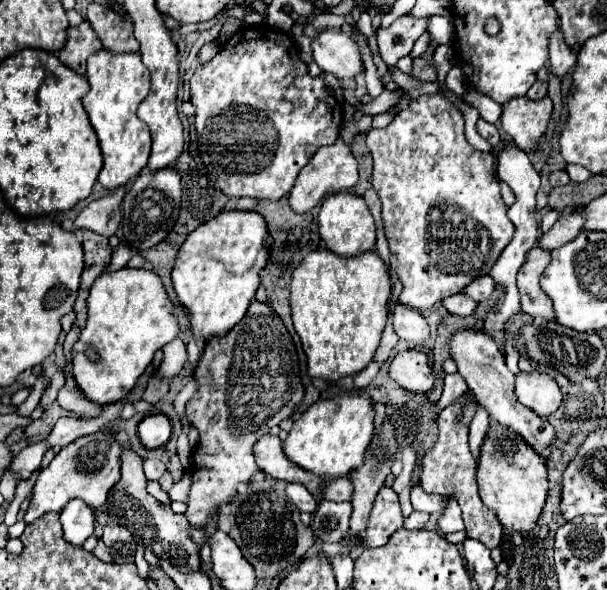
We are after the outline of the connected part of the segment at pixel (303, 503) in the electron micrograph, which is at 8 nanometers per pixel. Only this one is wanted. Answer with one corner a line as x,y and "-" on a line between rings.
287,484
287,496
293,500
293,504
301,512
315,512
317,510
317,500
309,494
309,490
303,484

